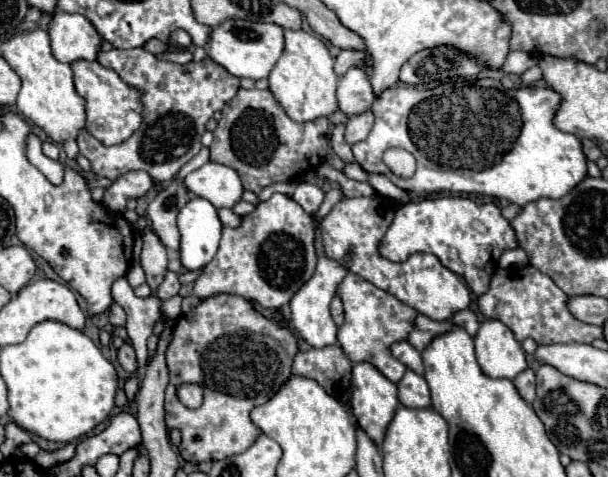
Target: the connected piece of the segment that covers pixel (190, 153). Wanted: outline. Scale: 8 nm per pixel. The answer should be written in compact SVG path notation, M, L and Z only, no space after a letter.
M134 47L126 51L100 51L96 61L106 69L114 69L122 81L126 81L126 85L140 93L142 101L142 125L126 141L122 141L122 145L106 147L86 129L82 129L76 137L80 155L90 161L92 173L108 177L110 181L134 169L150 173L154 183L170 181L178 169L202 149L200 137L206 131L206 121L214 115L214 111L220 111L240 87L238 77L230 75L210 57L200 63L178 65L160 61L144 47Z

